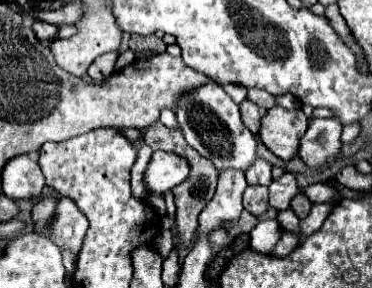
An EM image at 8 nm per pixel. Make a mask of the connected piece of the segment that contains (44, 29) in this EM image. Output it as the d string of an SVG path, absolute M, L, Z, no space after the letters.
M34 20L32 28L34 28L38 40L42 40L42 42L48 42L48 40L56 34L56 30L58 30L58 28L54 28L52 24L46 24L46 22L42 22L42 20Z

